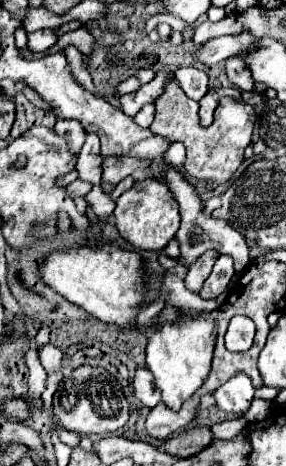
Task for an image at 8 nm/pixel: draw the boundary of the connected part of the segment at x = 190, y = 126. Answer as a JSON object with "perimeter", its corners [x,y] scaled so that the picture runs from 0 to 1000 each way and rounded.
{"perimeter":[[[584,178],[577,200],[542,217],[542,260],[528,264],[528,281],[542,290],[563,290],[591,307],[633,303],[654,320],[654,341],[640,350],[647,367],[689,384],[710,384],[745,397],[773,397],[808,384],[808,376],[836,363],[850,350],[850,324],[878,307],[878,285],[892,268],[892,238],[878,225],[780,217],[759,230],[752,260],[731,273],[696,268],[689,247],[689,221],[661,212],[640,191],[619,178]]]}

